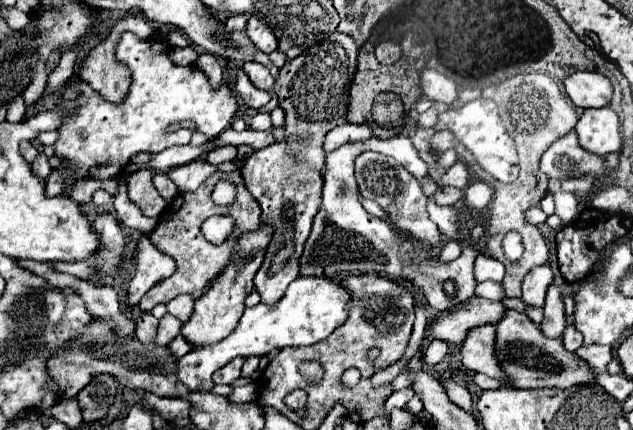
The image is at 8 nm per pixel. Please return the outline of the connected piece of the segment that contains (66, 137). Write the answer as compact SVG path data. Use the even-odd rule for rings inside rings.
M125 32L117 42L115 58L131 72L129 94L123 102L115 104L105 100L89 86L89 82L77 78L75 86L79 96L75 100L59 100L57 104L59 112L67 114L67 120L57 128L59 140L53 144L55 156L63 160L61 166L57 166L65 180L61 196L69 196L75 182L81 178L93 178L99 182L117 178L129 164L131 156L139 152L155 154L169 146L189 144L191 130L179 128L171 132L171 124L191 120L199 132L207 138L215 138L231 126L237 112L237 100L225 84L211 90L207 76L197 66L173 64L165 42L141 40L133 32ZM69 168L75 172L69 174Z

